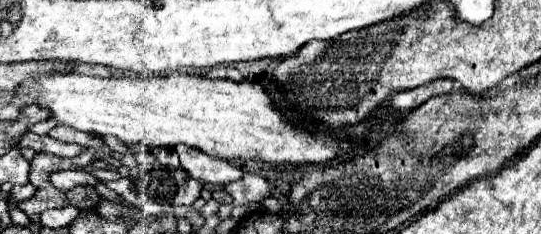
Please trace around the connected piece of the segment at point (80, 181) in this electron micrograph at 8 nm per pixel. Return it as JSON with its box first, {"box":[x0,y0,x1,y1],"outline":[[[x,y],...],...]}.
{"box":[50,170,97,191],"outline":[[[64,170],[52,173],[50,182],[57,189],[68,191],[79,185],[95,186],[97,179],[85,171]]]}

